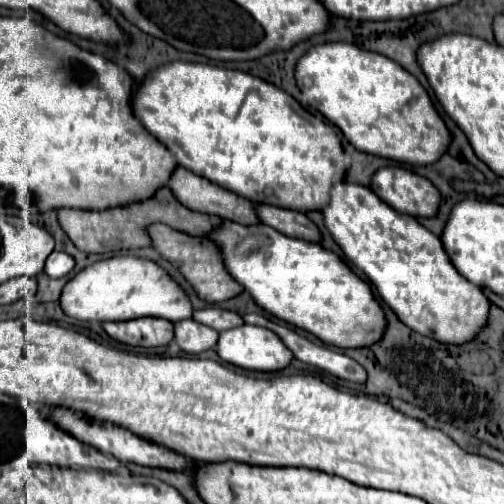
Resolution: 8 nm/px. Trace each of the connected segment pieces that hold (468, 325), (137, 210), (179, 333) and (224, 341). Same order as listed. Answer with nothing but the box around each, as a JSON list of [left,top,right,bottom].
[[320,182,488,342],[58,188,222,254],[174,318,218,354],[216,324,292,372]]

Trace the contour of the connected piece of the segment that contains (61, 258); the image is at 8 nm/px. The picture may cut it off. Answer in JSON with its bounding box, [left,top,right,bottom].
[44,252,74,278]

